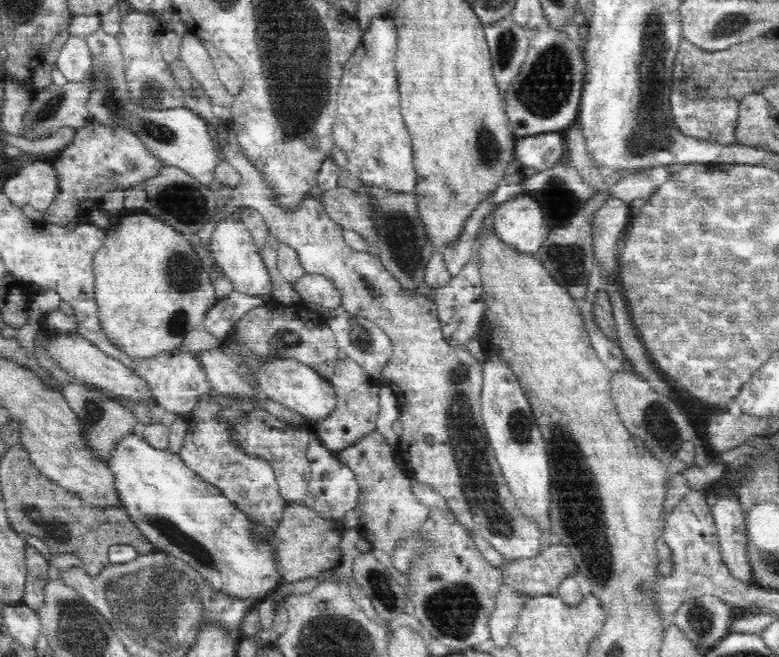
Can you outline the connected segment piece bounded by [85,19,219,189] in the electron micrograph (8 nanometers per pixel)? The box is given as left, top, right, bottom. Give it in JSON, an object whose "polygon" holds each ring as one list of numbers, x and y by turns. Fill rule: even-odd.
{"polygon":[[100,19,96,30,86,34,85,43,90,51,90,96,86,102,89,124,108,129,108,132,132,134,147,154,161,164,177,166,189,172,208,189,211,181,210,168,219,162,219,157,208,134,206,122,185,107,160,109,148,107,137,99,132,99,119,33,106,32]]}

